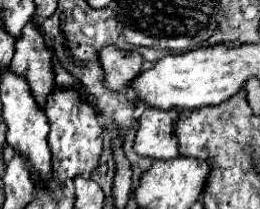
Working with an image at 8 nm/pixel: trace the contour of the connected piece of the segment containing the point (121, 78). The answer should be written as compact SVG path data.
M115 45L101 47L97 57L103 67L105 87L113 91L123 91L143 65L143 57L137 51L123 51Z

